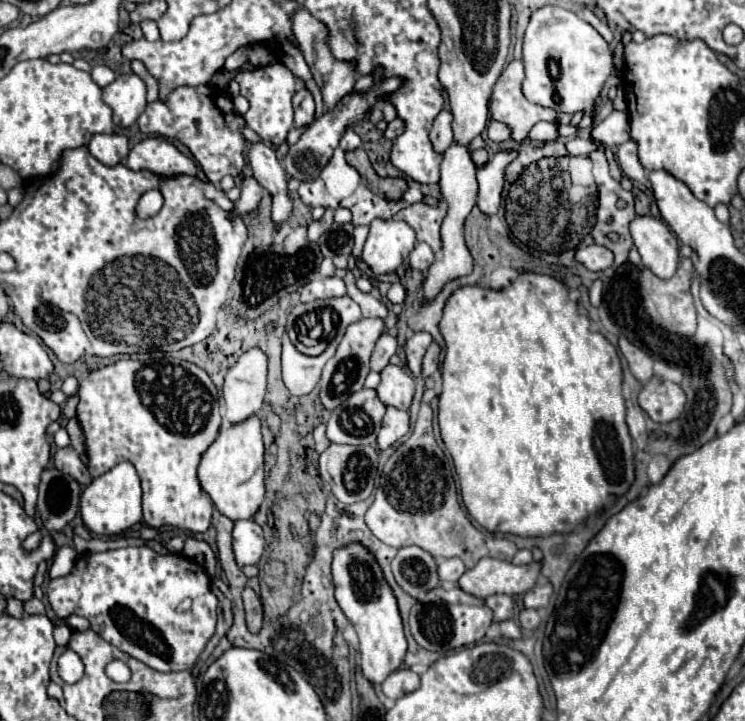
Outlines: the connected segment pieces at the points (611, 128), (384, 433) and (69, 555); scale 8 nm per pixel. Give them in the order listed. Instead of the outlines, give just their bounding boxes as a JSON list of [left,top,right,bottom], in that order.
[[591,118,629,148],[377,406,409,450],[49,546,77,578]]

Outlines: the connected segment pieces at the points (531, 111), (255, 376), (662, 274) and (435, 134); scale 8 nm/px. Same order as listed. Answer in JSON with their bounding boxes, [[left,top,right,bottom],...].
[[489,60,559,144],[223,346,267,422],[631,216,679,278],[431,110,453,152]]

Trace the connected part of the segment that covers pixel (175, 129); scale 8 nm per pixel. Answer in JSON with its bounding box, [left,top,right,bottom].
[137,86,247,184]

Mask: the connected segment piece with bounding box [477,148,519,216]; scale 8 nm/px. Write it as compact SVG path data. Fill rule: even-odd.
M501 150L493 154L483 166L477 166L477 182L479 182L479 194L477 194L477 206L481 212L493 216L499 210L501 192L503 192L503 180L505 180L505 168L513 158L517 158L517 150Z

